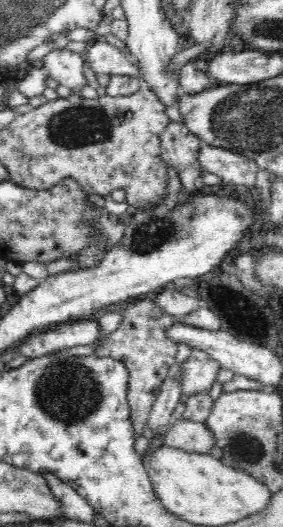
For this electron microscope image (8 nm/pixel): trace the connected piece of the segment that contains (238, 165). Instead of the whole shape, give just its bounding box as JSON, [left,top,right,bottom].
[198,146,260,186]

